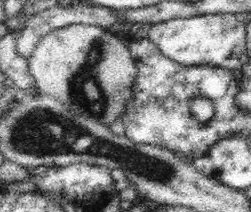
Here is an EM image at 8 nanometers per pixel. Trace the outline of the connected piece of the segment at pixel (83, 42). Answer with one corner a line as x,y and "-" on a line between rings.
73,24
60,27
44,35
35,46
28,59
28,68
36,79
37,91
48,94
65,104
69,110
83,117
93,118
99,123
110,126
131,101
134,91
134,79
138,76
138,69
134,57
129,51
129,41
108,29
93,25

